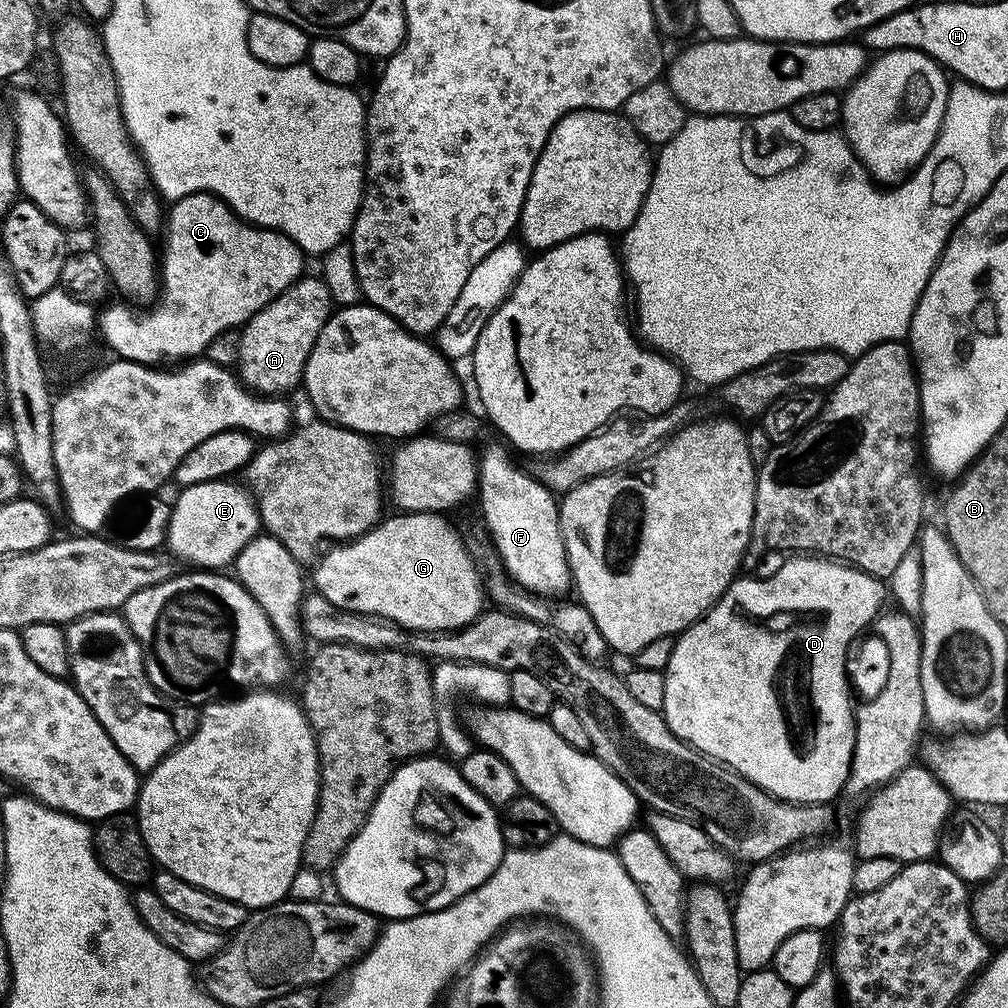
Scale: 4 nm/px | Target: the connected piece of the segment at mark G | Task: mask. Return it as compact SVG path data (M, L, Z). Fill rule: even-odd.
M406 512L395 514L389 518L381 519L380 523L372 528L371 531L357 536L354 540L337 543L324 557L319 557L320 565L316 568L316 573L310 576L310 580L316 583L315 591L319 595L330 598L334 606L345 608L347 612L360 612L363 616L379 618L389 624L394 624L398 628L403 628L413 634L435 634L438 632L459 632L467 624L472 624L479 619L486 608L486 584L482 579L482 572L476 569L476 564L472 561L472 556L468 553L468 548L464 545L464 540L460 537L460 532L452 524L447 524L443 515L435 512Z

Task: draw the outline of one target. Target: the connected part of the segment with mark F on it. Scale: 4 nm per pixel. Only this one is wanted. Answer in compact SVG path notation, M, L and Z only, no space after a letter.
M503 443L492 444L482 452L482 471L478 501L480 512L484 515L484 524L492 535L492 544L496 547L499 563L507 572L512 583L525 588L537 598L560 598L564 591L573 587L572 572L568 569L566 546L562 542L560 529L560 505L557 493L551 492L546 485L540 483L535 475L523 472L514 461L508 457L509 449Z

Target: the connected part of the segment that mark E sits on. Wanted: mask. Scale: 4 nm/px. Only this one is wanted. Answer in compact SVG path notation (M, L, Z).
M231 479L211 480L195 484L189 488L180 488L180 497L172 504L172 517L168 523L166 548L177 561L185 560L200 570L224 570L235 561L236 556L261 531L260 511L256 508L255 499L243 487L232 484Z

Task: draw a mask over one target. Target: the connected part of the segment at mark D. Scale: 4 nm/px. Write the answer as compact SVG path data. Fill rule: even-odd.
M796 554L785 560L788 561L765 580L733 579L720 599L696 623L675 637L676 645L670 654L670 662L663 671L666 678L666 702L662 715L668 729L679 740L731 768L769 796L787 800L789 804L828 804L836 795L845 791L855 750L856 714L854 701L852 702L854 696L850 691L848 672L845 668L850 645L865 631L863 628L867 624L869 627L881 614L884 594L886 598L886 584L885 581L852 567L851 564L837 562L832 558L815 554Z

